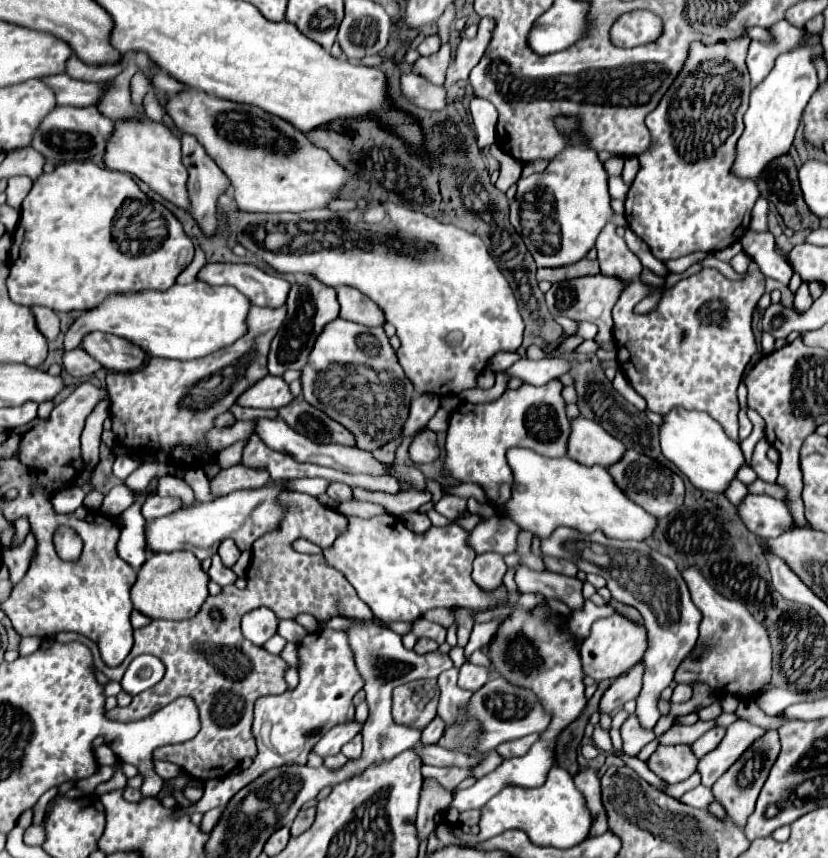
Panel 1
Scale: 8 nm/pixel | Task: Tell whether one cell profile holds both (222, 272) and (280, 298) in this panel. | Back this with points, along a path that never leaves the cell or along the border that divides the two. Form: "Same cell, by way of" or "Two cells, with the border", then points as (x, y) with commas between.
Same cell, by way of (259, 277), (266, 284)

